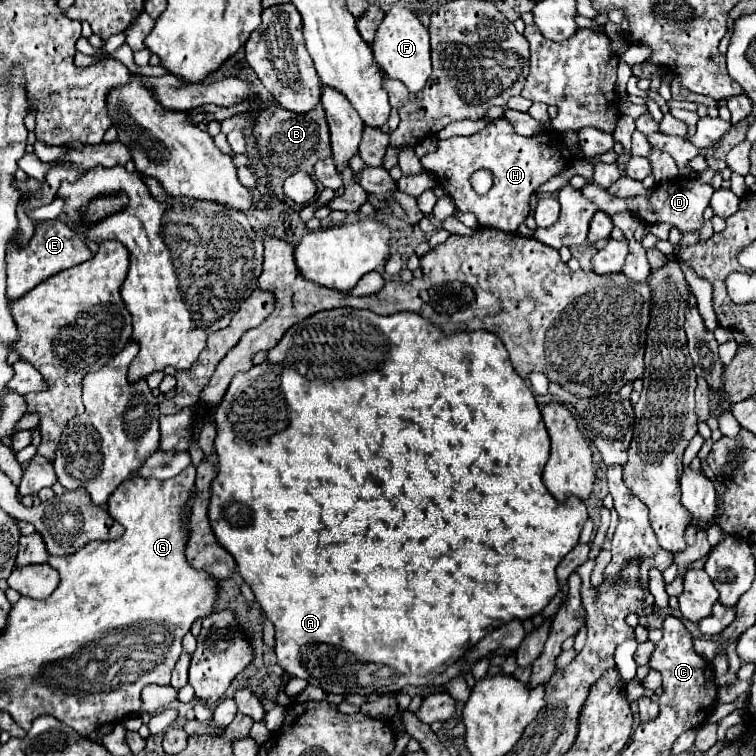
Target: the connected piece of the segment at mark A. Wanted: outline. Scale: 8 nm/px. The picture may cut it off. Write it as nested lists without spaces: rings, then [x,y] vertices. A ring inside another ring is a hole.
[[[332,308],[332,310],[322,310],[318,314],[312,314],[310,318],[294,324],[290,330],[286,330],[286,334],[282,336],[282,342],[278,342],[278,346],[274,346],[268,356],[266,362],[252,366],[246,372],[238,372],[222,402],[218,404],[216,412],[214,412],[214,422],[216,422],[216,438],[214,438],[214,450],[218,454],[218,474],[212,482],[212,496],[210,496],[210,504],[208,504],[208,520],[212,526],[212,532],[216,536],[216,540],[222,544],[222,548],[226,548],[240,570],[240,576],[244,578],[244,582],[252,588],[256,600],[260,602],[266,618],[274,624],[276,636],[274,636],[274,652],[278,656],[278,664],[282,666],[284,672],[288,672],[294,678],[304,678],[308,680],[308,684],[318,686],[326,692],[334,692],[334,694],[360,694],[360,696],[370,696],[370,694],[388,694],[388,692],[398,692],[404,686],[424,686],[428,674],[432,672],[442,672],[446,668],[446,664],[452,664],[456,660],[462,658],[462,654],[472,648],[478,640],[482,640],[488,634],[488,628],[498,628],[506,622],[510,622],[512,618],[530,618],[534,612],[538,614],[548,602],[550,598],[558,592],[558,582],[556,582],[556,566],[560,564],[560,560],[578,544],[580,532],[584,522],[588,520],[588,510],[584,506],[584,502],[580,502],[578,498],[570,498],[570,502],[558,502],[548,488],[542,482],[542,472],[544,466],[550,458],[550,438],[540,414],[540,408],[534,400],[532,390],[526,386],[526,382],[514,372],[512,362],[508,358],[508,350],[502,344],[502,340],[488,332],[488,330],[474,330],[474,332],[456,332],[456,334],[444,334],[440,326],[432,324],[430,320],[426,320],[422,314],[418,312],[398,312],[392,316],[380,316],[374,314],[370,310],[358,310],[358,308]],[[274,378],[280,380],[280,392],[282,398],[286,402],[288,408],[278,408],[278,394],[274,394]]]

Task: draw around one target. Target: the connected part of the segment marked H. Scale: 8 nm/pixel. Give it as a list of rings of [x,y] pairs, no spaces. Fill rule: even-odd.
[[[498,118],[488,124],[484,130],[472,136],[452,136],[448,140],[440,140],[438,150],[426,154],[420,162],[432,172],[440,184],[440,188],[454,198],[456,210],[470,212],[478,218],[482,226],[490,226],[504,232],[516,232],[516,228],[530,214],[530,196],[550,178],[566,168],[566,164],[574,158],[574,148],[560,146],[552,148],[544,142],[542,134],[536,136],[518,136],[506,118]],[[486,168],[494,176],[494,186],[488,194],[478,196],[470,186],[472,172]]]

